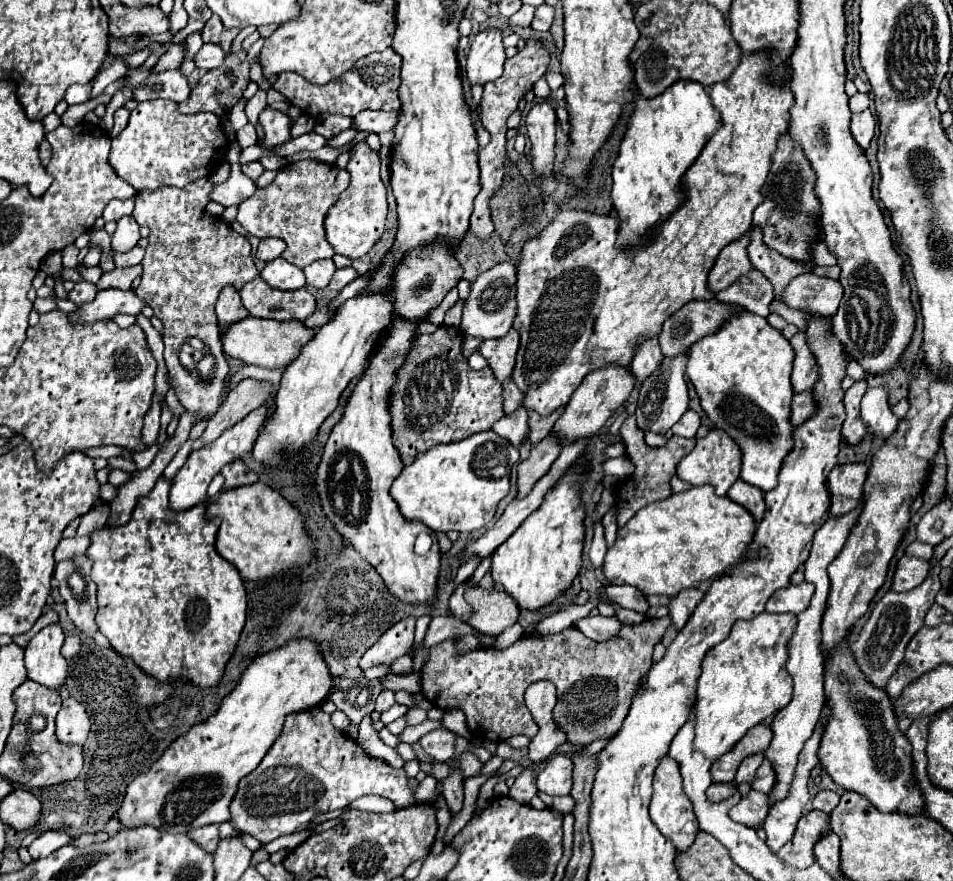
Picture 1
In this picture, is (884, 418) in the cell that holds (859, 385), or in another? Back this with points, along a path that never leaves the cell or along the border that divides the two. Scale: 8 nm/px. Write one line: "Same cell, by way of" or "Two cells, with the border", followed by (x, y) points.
Two cells, with the border (862, 420), (860, 415), (861, 401), (864, 397), (864, 394), (866, 394), (869, 388)

